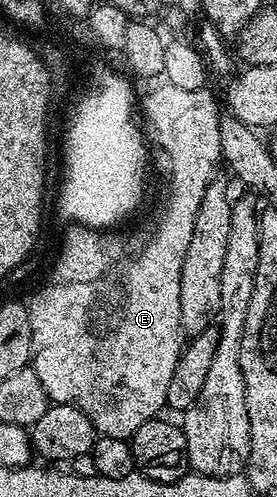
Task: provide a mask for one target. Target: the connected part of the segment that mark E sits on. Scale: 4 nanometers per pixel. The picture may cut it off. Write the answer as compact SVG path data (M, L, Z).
M167 82L161 83L161 88L156 88L148 97L143 97L142 100L142 124L146 129L146 136L153 145L157 144L162 151L168 155L168 168L172 173L168 176L168 197L164 200L164 212L160 212L153 218L152 224L144 224L141 228L136 228L133 232L120 232L122 230L97 230L94 228L72 226L70 230L64 236L64 241L60 244L60 253L56 256L56 265L52 268L52 273L48 276L48 281L33 294L32 297L26 300L28 305L28 313L30 314L30 330L32 331L32 358L30 361L30 367L32 367L38 374L38 382L42 382L42 386L46 390L49 401L53 404L69 404L74 406L78 410L82 410L82 414L86 414L86 418L90 418L90 422L96 428L97 433L102 436L109 436L110 438L122 438L123 440L131 441L132 435L138 430L138 426L142 426L146 422L157 419L161 415L160 411L165 411L168 399L166 398L166 389L170 387L170 378L174 378L174 370L178 366L178 358L182 351L182 325L180 319L182 318L182 306L180 305L180 279L182 278L182 270L184 269L184 263L186 262L186 250L190 250L190 238L194 238L194 226L196 225L196 215L198 210L202 206L202 198L206 194L209 184L212 183L214 177L217 175L216 163L219 165L222 160L222 153L220 151L220 125L222 123L222 115L220 116L220 108L216 105L214 97L208 93L208 90L199 88L198 90L178 90L178 86L169 84Z

